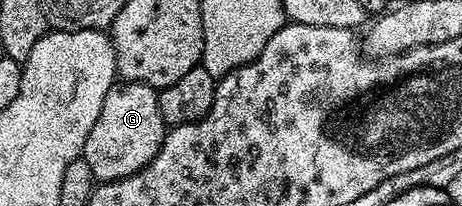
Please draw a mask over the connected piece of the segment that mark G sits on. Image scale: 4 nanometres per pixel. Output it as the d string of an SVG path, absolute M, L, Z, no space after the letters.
M118 82L107 93L103 109L99 109L99 121L91 125L91 133L85 138L83 158L90 166L94 180L110 183L126 179L157 156L165 139L167 125L161 116L158 92L142 83Z

